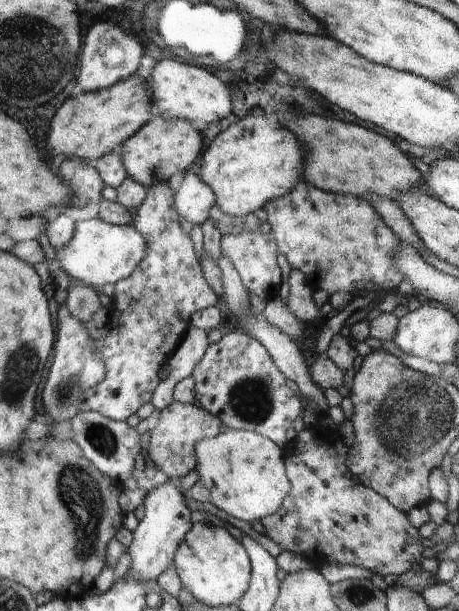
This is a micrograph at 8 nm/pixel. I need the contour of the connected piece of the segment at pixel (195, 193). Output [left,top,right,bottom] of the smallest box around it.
[174,172,215,227]

